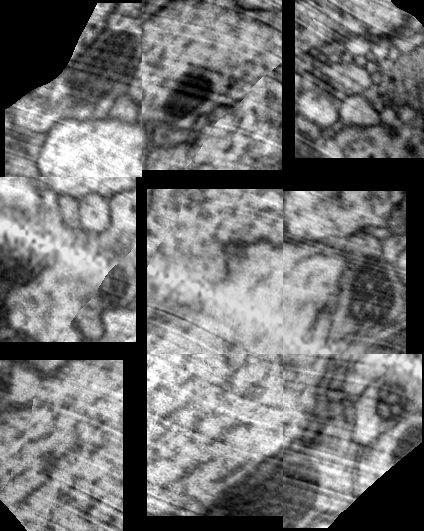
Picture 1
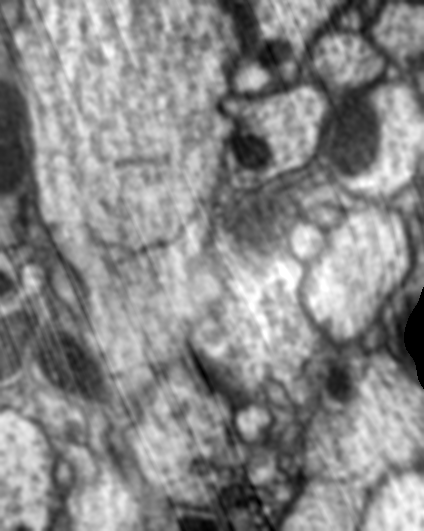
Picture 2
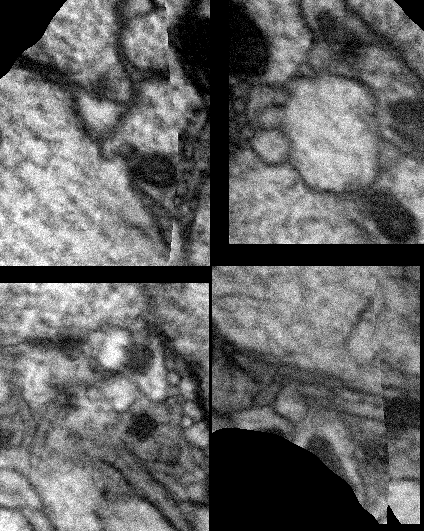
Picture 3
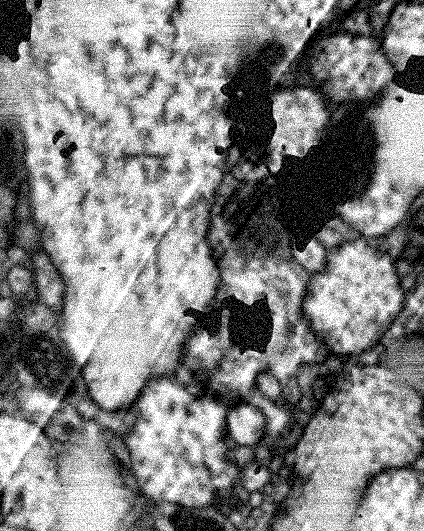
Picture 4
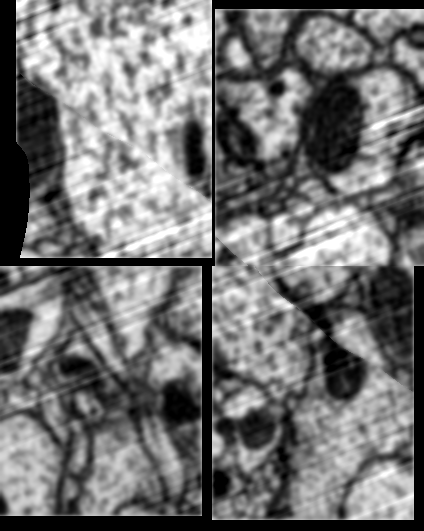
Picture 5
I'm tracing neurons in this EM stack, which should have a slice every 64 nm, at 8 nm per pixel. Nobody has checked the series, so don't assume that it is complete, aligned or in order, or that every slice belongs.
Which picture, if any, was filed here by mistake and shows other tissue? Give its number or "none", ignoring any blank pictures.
none

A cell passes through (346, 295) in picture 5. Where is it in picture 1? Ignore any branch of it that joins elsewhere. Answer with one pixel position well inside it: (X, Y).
(124, 107)

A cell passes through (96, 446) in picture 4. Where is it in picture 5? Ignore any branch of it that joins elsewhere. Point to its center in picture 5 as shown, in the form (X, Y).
(87, 404)

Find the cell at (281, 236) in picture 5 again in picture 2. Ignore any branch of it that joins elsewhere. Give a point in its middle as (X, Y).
(306, 242)

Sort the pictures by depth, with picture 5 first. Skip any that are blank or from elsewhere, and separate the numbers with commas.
5, 3, 1, 2, 4

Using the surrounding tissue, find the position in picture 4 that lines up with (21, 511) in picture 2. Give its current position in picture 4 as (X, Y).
(26, 509)

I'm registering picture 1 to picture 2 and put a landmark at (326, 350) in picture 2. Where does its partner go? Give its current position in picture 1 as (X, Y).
(164, 132)

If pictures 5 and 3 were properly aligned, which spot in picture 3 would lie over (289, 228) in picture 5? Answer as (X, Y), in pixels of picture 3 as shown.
(269, 139)

